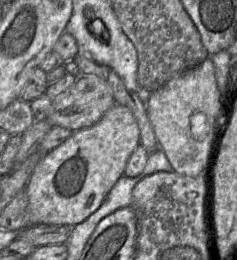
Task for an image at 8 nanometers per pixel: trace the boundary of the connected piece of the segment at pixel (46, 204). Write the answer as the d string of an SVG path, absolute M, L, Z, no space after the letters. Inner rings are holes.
M115 104L95 125L73 132L60 146L48 152L36 166L26 186L31 224L75 226L85 221L103 203L124 171L134 150L140 145L140 130L131 110Z

